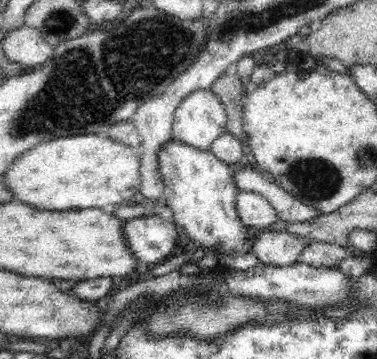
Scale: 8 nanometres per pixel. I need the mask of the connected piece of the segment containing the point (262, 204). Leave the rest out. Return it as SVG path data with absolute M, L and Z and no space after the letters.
M238 191L236 210L244 225L257 231L269 228L278 219L272 204L265 197L251 191Z

